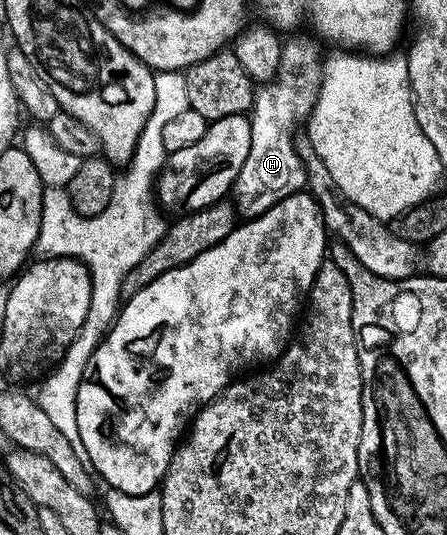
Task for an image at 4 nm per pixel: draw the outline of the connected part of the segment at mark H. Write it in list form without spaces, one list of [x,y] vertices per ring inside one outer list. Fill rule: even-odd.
[[[313,36],[310,37],[294,37],[291,41],[283,40],[277,77],[257,90],[254,107],[249,114],[252,147],[248,147],[248,159],[244,159],[244,167],[240,167],[232,190],[232,204],[239,218],[259,217],[276,203],[288,199],[293,193],[306,189],[306,168],[302,166],[302,160],[298,154],[295,134],[292,135],[290,132],[297,127],[298,120],[300,125],[303,119],[309,118],[310,112],[314,109],[314,101],[318,97],[318,88],[322,86],[324,52],[322,53],[321,47],[323,46]]]

